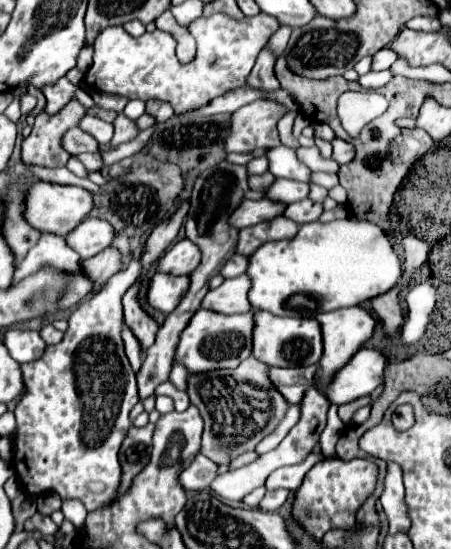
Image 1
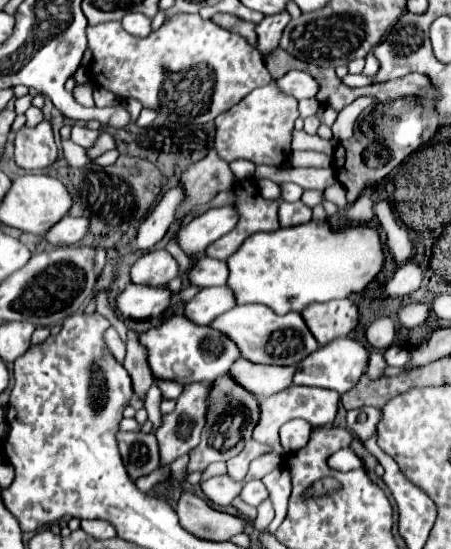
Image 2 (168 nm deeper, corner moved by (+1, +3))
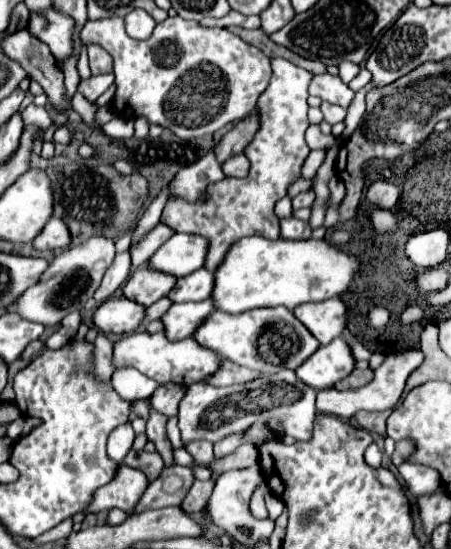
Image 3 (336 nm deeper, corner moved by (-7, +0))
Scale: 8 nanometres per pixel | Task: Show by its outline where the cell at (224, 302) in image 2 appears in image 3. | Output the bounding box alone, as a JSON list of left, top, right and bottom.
[161,299,215,341]

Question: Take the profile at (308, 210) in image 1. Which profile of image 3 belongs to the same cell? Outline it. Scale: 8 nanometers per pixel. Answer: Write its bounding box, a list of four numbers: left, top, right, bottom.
[281,217,311,239]

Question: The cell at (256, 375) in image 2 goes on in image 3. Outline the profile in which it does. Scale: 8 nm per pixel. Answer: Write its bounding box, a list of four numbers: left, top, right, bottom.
[207,361,261,387]

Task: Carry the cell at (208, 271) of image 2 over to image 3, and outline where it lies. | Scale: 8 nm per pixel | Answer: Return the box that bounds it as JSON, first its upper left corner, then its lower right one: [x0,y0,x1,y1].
[167,269,213,303]

